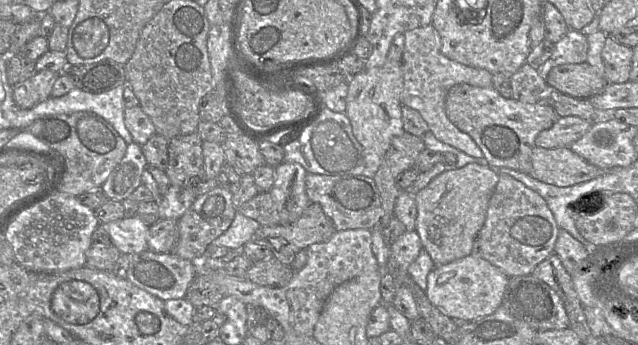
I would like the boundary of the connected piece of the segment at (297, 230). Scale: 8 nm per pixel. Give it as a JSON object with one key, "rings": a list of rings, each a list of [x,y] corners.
{"rings":[[[311,203],[301,217],[289,225],[261,226],[254,240],[266,245],[272,255],[291,265],[296,254],[314,243],[329,240],[336,232],[333,221],[317,203]]]}

